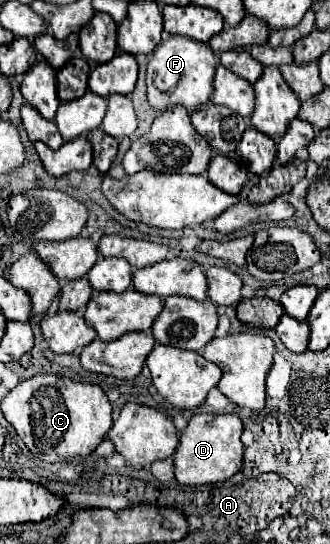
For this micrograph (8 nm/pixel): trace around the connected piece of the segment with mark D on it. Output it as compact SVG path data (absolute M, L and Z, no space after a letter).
M198 413L188 421L188 427L180 435L180 445L174 453L174 477L180 485L204 485L230 479L242 467L244 445L240 441L242 421L232 415Z

